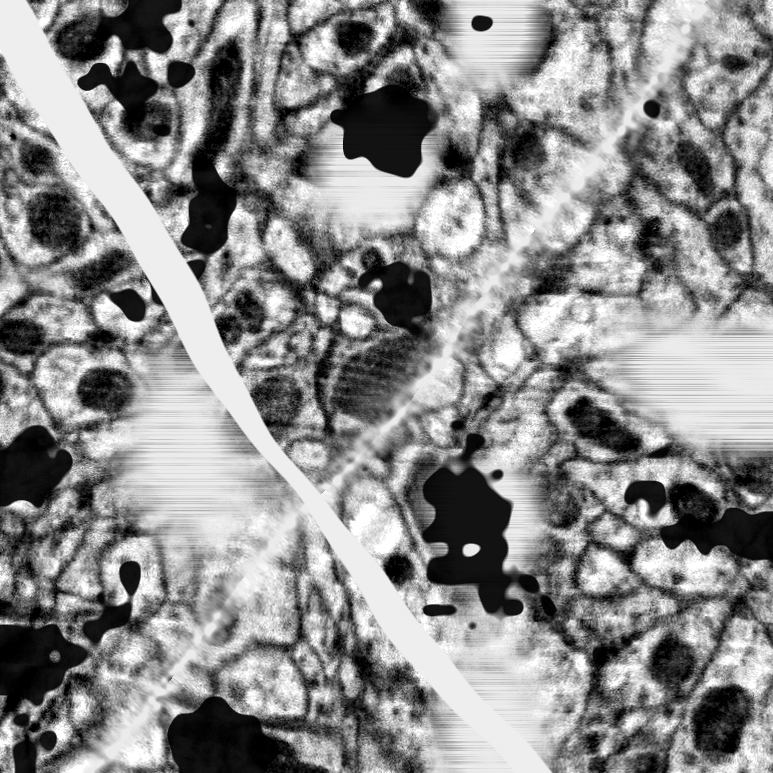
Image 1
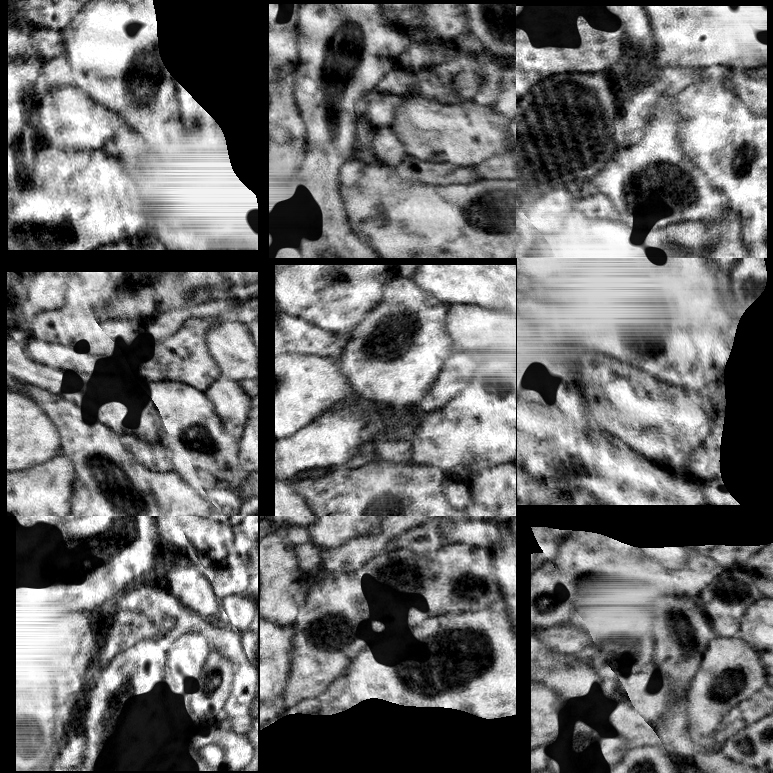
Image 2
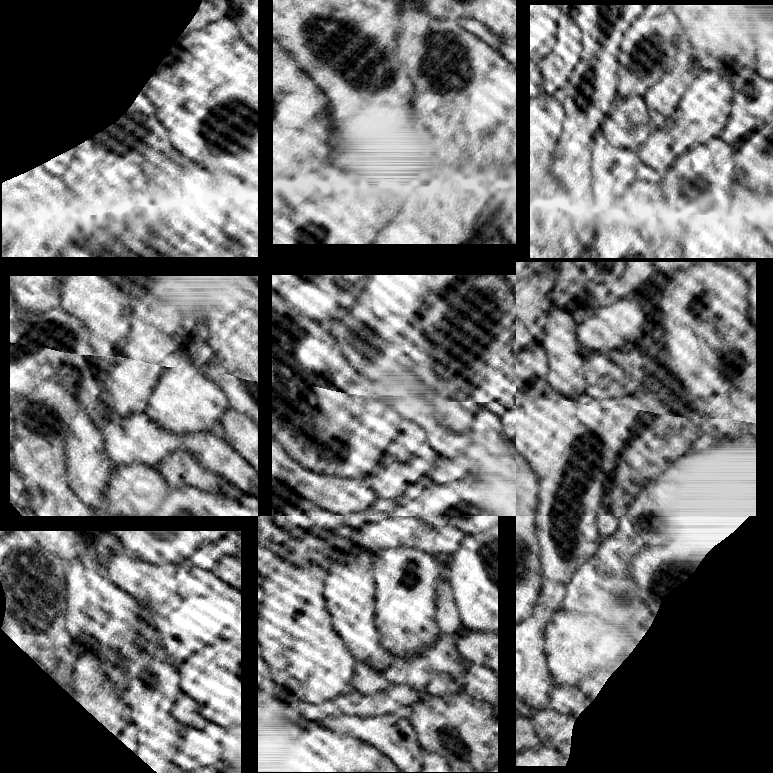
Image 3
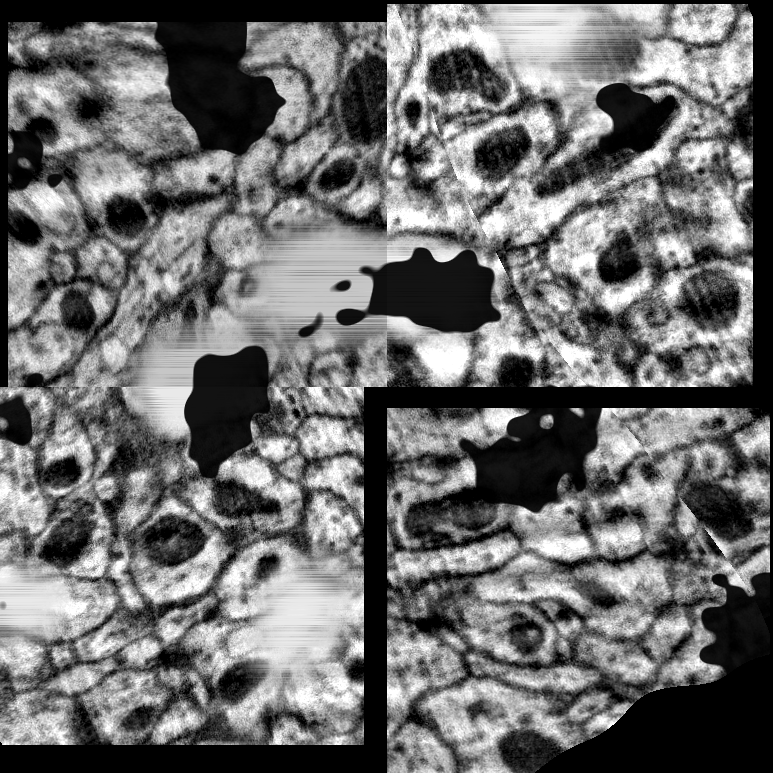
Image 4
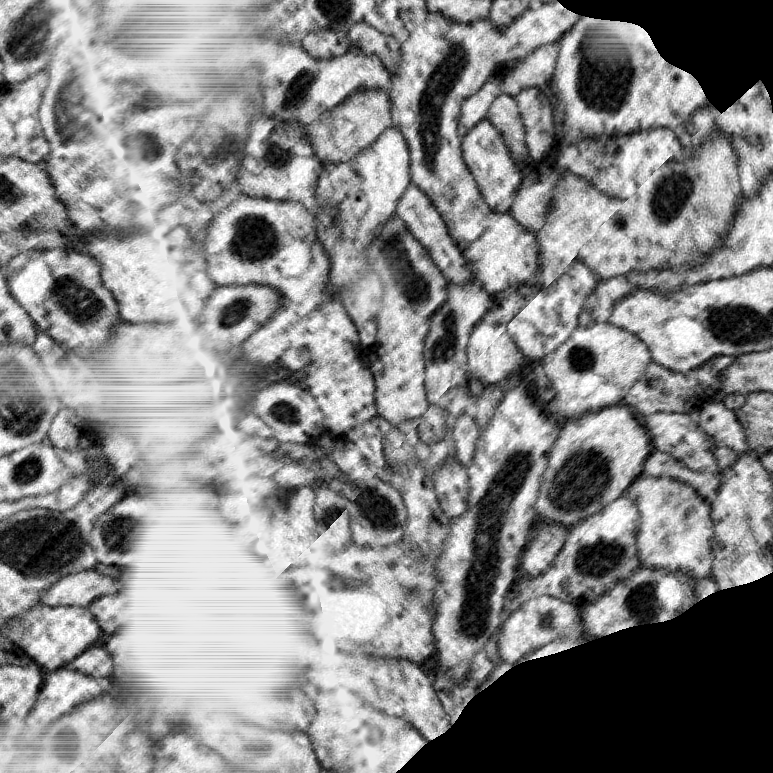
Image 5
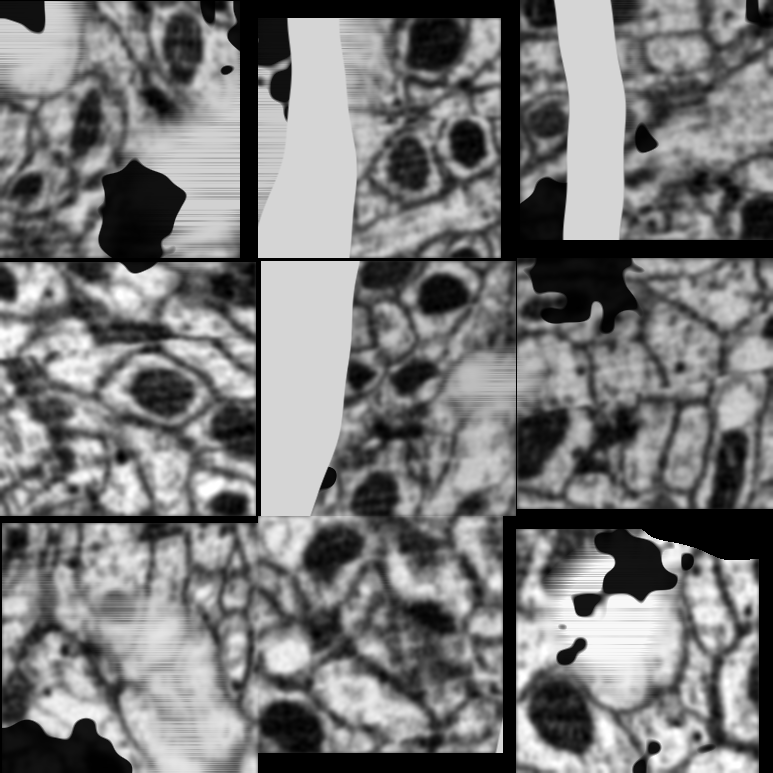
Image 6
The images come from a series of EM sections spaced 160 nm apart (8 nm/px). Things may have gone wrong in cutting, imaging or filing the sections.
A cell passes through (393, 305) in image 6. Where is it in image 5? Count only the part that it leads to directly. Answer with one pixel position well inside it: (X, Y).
(278, 166)

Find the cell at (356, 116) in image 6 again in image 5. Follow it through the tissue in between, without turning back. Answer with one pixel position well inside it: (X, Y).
(413, 291)

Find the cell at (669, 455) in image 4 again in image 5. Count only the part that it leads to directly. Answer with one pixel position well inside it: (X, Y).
(323, 44)

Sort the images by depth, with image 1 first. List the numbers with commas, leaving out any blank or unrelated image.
1, 2, 3, 4, 5, 6

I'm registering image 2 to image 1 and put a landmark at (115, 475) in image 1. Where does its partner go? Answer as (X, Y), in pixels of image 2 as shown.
(346, 136)

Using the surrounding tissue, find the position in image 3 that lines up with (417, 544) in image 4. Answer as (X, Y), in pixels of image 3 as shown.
(340, 467)

